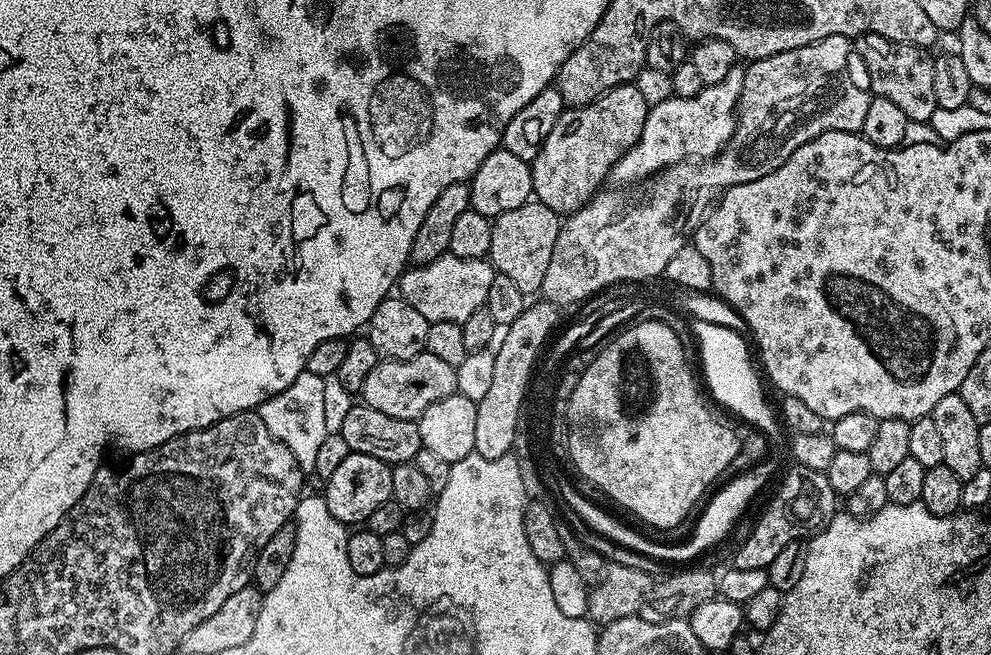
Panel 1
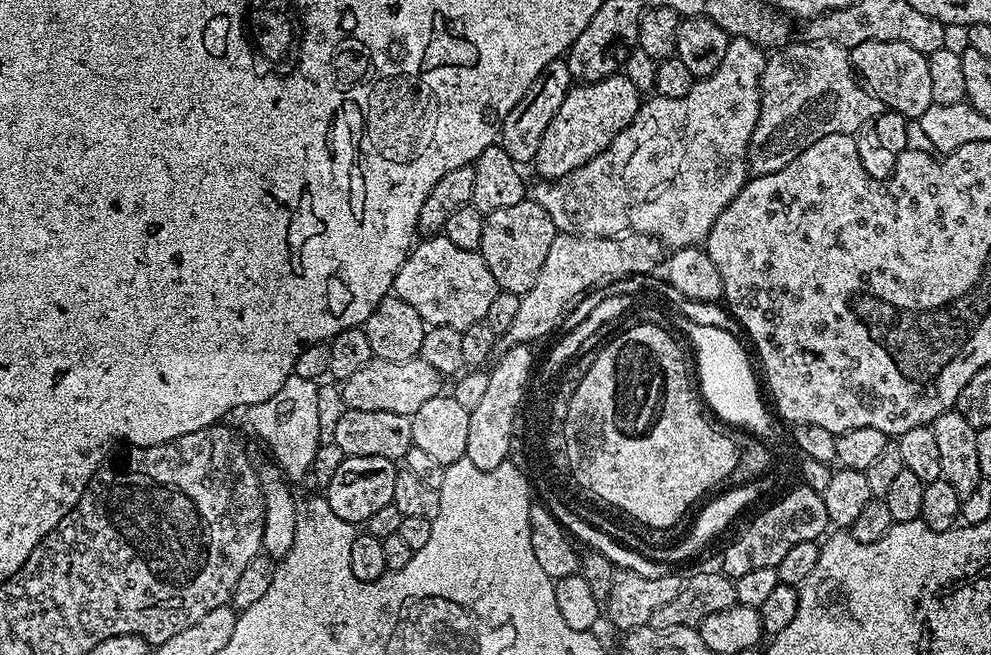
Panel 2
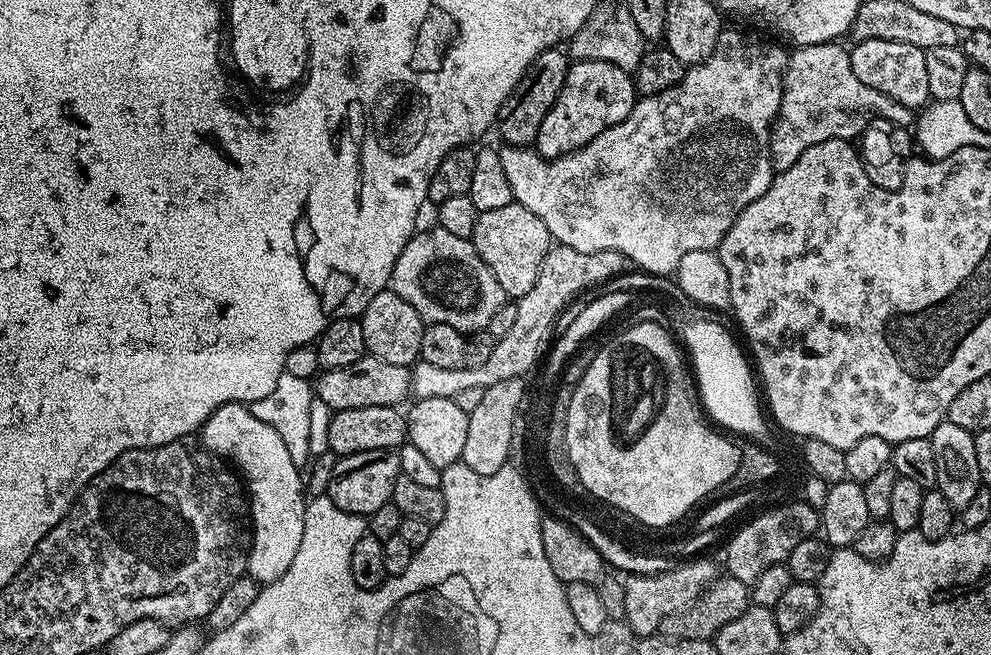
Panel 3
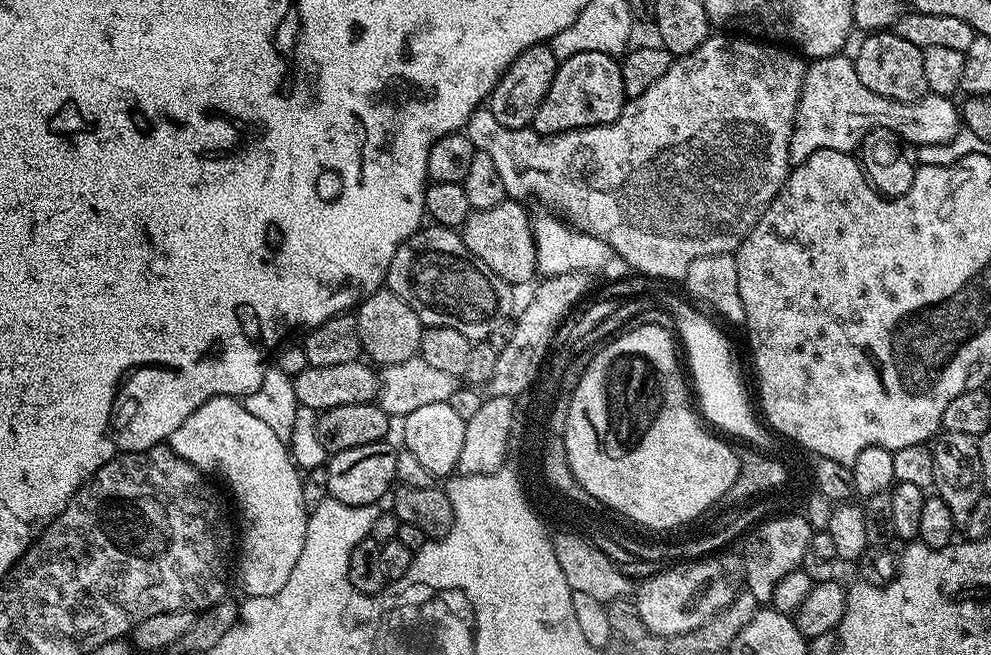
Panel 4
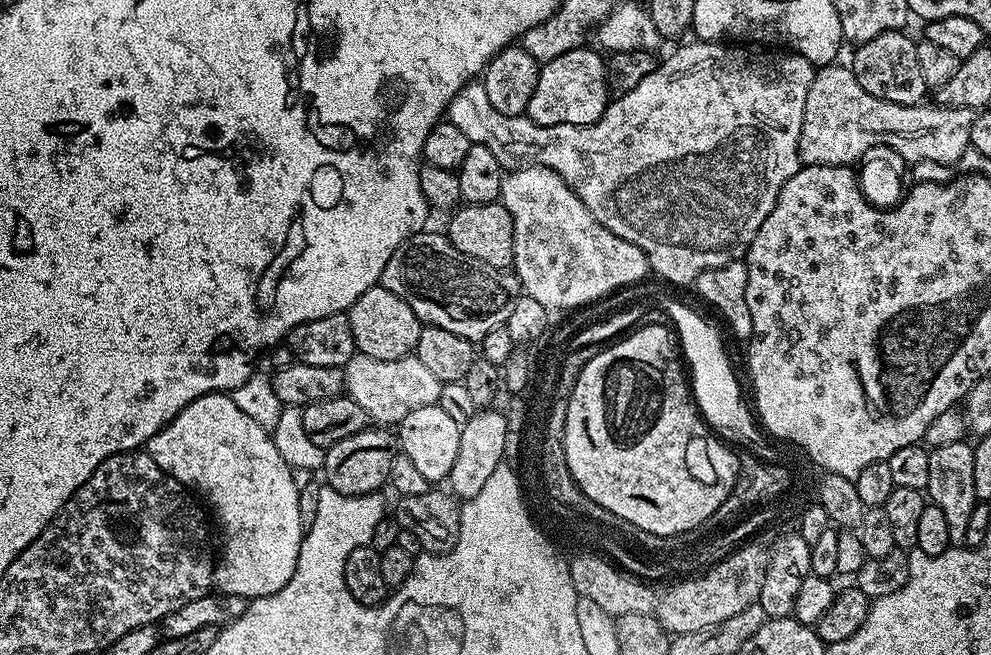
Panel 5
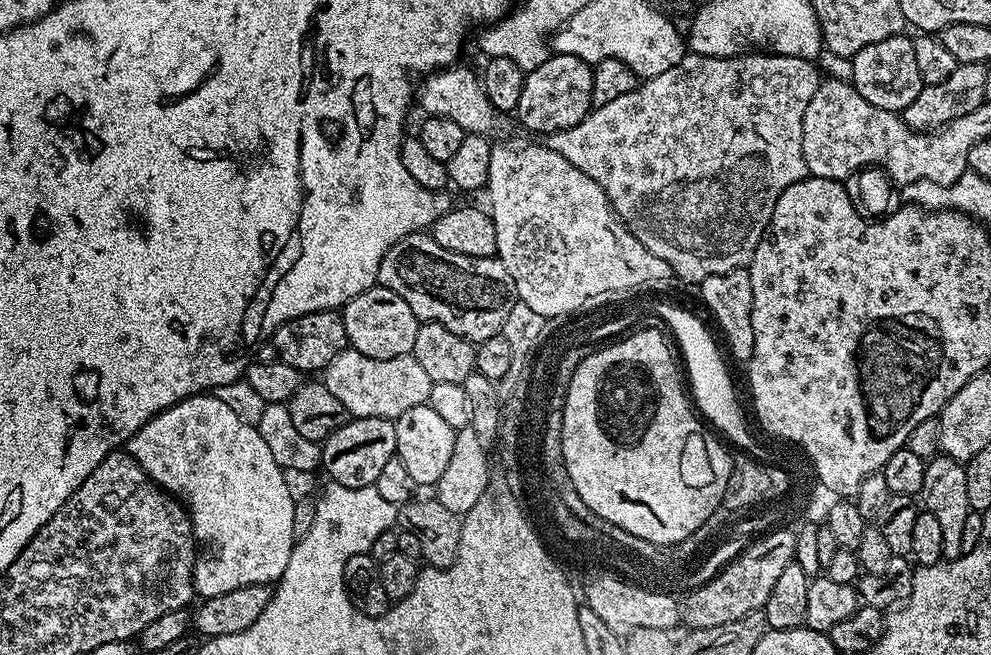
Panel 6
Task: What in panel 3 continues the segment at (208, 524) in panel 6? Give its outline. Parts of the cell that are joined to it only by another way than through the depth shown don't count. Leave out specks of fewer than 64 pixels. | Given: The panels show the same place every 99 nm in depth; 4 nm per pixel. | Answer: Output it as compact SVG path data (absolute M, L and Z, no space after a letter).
M223 404L214 410L200 429L198 439L213 456L229 465L237 464L232 466L238 469L250 501L250 543L246 572L257 585L275 585L277 580L284 579L284 575L292 571L294 554L298 554L298 546L302 546L306 480L301 469L294 458L290 458L277 432L266 426L266 422L254 418L251 407L243 404Z

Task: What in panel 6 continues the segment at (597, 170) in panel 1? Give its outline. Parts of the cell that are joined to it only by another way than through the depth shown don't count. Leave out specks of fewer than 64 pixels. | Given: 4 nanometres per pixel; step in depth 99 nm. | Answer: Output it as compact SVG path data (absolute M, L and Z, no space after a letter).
M561 52L549 55L548 60L542 62L542 66L538 66L533 72L525 75L522 98L518 98L518 106L514 113L515 119L520 119L520 124L526 131L541 132L541 134L566 130L570 126L578 126L578 122L587 118L594 107L592 102L592 70L593 65L586 63L577 56L562 54Z

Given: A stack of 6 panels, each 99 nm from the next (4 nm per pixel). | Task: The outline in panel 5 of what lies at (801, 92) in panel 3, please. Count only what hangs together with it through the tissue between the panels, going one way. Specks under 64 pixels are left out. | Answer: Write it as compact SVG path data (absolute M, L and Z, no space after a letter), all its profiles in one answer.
M833 62L816 68L816 76L810 82L810 94L806 94L806 110L802 114L800 131L800 158L804 164L855 165L861 156L879 144L890 146L909 164L938 162L949 166L959 165L963 154L970 146L970 130L974 112L971 108L949 108L943 103L895 104L882 98L874 98L862 90L851 67Z

